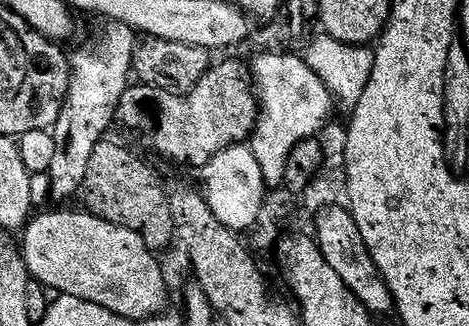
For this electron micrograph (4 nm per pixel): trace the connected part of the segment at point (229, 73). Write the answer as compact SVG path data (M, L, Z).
M223 60L212 63L211 69L197 82L193 91L186 94L163 92L148 84L132 83L132 88L122 89L117 100L117 120L124 124L135 136L143 139L143 144L149 151L159 151L167 160L175 164L191 163L195 170L202 169L203 165L226 148L243 146L251 139L257 119L257 93L253 83L253 72L239 60Z

